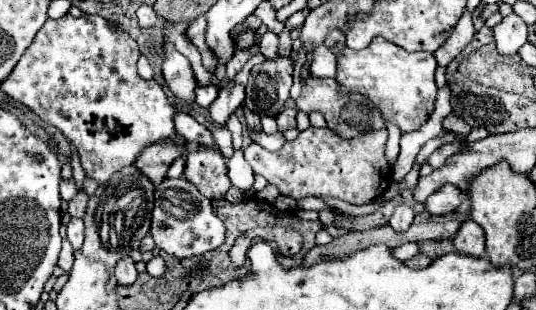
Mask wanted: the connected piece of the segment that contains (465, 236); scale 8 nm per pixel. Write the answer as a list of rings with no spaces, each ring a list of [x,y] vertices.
[[[465,220],[453,238],[453,246],[461,254],[471,254],[471,256],[481,258],[485,254],[485,240],[483,238],[485,238],[485,234],[481,232],[479,224]]]

